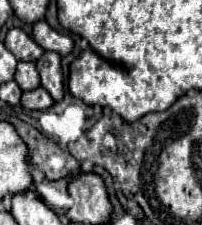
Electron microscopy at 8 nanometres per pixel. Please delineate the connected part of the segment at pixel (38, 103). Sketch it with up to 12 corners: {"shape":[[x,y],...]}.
{"shape":[[43,86],[23,92],[21,106],[45,110],[55,100]]}

